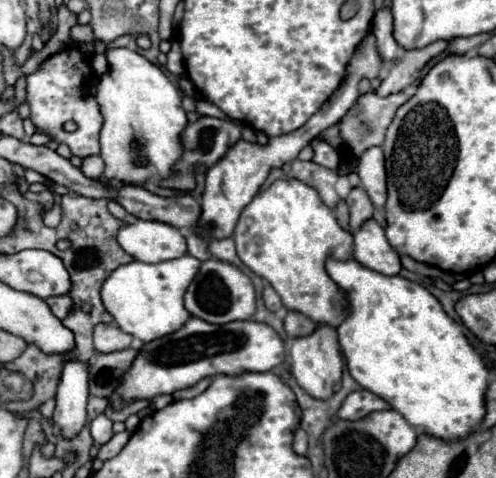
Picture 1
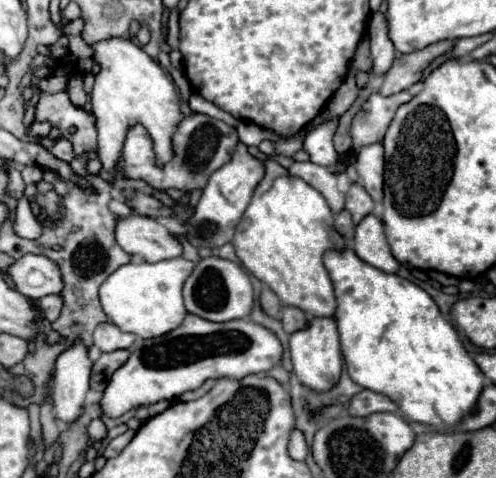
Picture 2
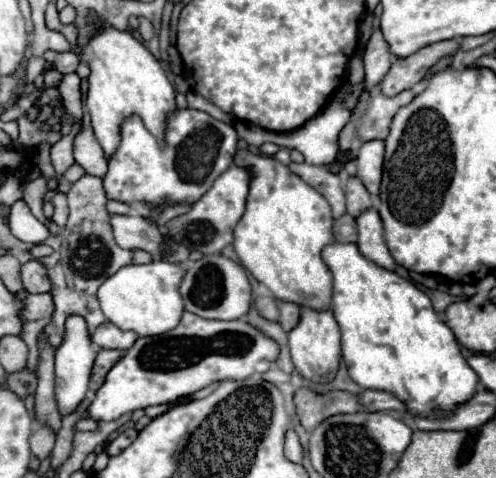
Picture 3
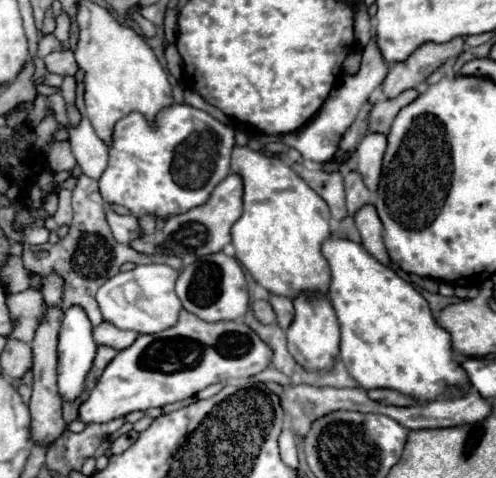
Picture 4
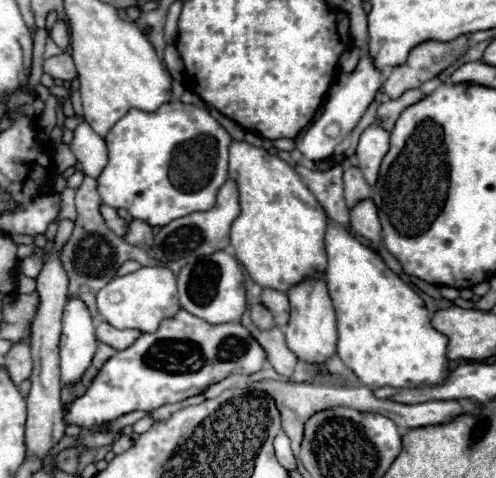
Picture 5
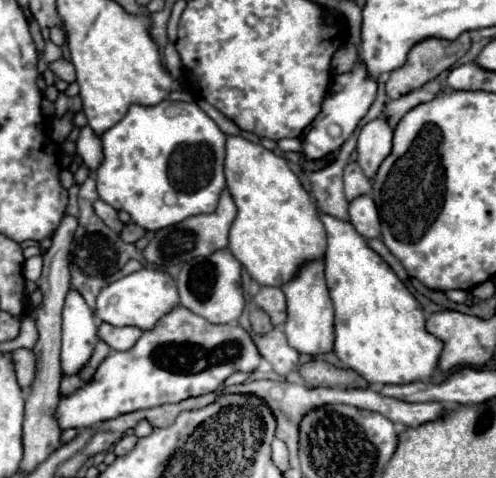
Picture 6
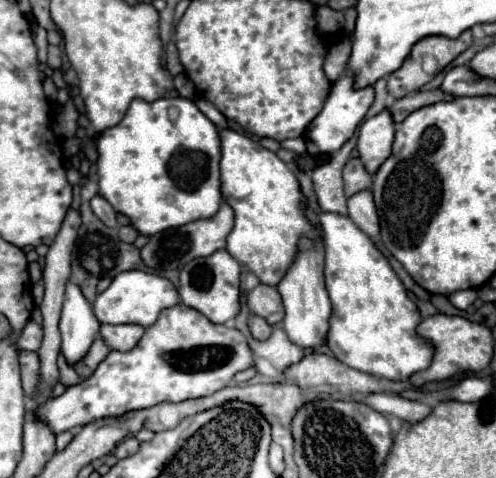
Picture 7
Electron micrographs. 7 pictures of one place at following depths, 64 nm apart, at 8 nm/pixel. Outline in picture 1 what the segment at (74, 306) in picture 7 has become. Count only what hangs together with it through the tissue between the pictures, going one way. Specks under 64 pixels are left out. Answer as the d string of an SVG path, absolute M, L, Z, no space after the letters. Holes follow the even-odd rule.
M66 362L62 370L62 378L56 392L56 410L54 410L54 424L60 428L62 438L72 440L80 434L86 424L86 402L88 402L88 370L82 362Z

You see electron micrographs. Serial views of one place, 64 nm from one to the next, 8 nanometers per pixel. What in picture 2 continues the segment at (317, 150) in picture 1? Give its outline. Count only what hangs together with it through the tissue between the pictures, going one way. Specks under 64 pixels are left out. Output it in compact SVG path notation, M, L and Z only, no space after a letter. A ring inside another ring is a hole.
M328 120L324 124L314 126L306 138L304 138L304 150L310 154L310 162L320 166L334 166L338 160L338 154L334 150L332 138L336 130L338 120Z

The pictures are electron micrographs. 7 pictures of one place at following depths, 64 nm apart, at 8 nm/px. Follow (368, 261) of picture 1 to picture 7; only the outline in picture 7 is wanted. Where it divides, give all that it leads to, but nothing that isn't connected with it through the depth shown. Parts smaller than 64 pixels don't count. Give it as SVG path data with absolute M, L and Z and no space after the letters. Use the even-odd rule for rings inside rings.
M362 190L348 198L348 216L366 236L370 236L370 238L378 236L378 232L380 232L378 212L376 212L370 190Z

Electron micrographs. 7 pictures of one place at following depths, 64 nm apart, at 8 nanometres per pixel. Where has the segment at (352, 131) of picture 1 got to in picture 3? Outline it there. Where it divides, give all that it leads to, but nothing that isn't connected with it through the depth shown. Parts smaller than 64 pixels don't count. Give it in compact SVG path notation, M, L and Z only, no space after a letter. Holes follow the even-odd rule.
M404 90L392 98L386 98L382 94L374 96L370 100L370 106L366 110L366 114L362 116L360 120L360 126L358 126L358 138L362 142L368 142L368 140L384 140L388 136L388 128L390 128L390 122L394 118L394 114L398 112L398 108L410 104L414 98L412 90Z

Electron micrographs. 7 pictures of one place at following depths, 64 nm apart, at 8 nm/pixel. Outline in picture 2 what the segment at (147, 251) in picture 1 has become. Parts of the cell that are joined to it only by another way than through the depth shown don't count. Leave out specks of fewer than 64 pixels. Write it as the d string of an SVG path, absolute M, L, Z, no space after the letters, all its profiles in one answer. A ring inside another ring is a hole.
M138 214L118 220L116 242L128 254L140 256L146 262L160 262L182 254L180 240L168 228L154 218Z

